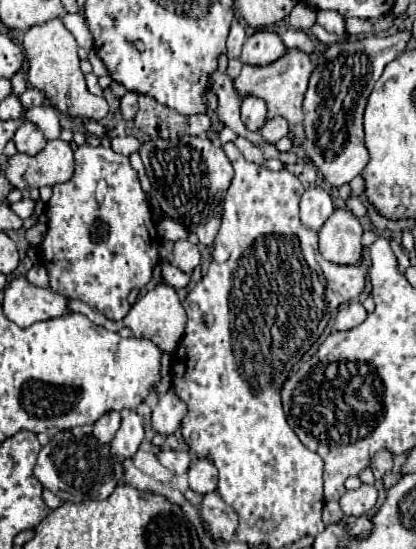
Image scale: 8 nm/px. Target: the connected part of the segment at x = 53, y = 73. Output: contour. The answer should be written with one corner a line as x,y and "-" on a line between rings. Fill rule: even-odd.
51,19
43,25
35,25
25,31
23,37
23,49
29,61
27,69
27,83
35,89
39,89
45,97
45,103
53,105
59,113
67,117
79,117
79,119
103,119
109,113
109,105
103,97
97,97
87,91
85,85
85,75
81,73
79,67
79,57
77,57
77,43
71,31
65,29
63,21

